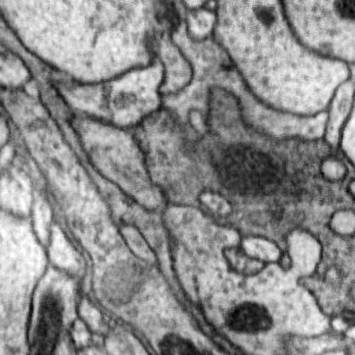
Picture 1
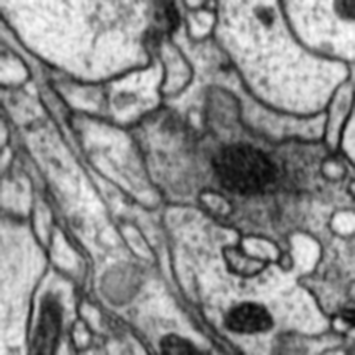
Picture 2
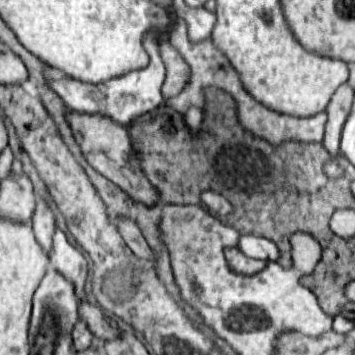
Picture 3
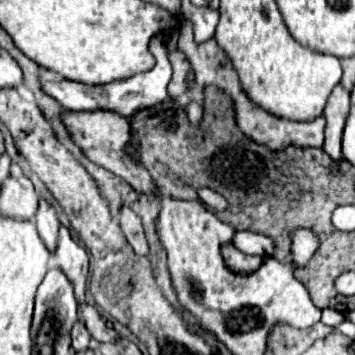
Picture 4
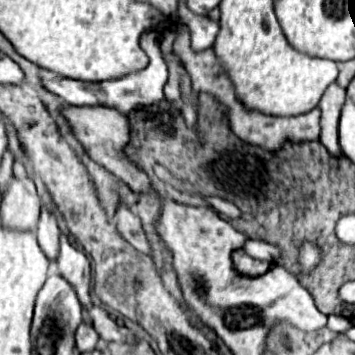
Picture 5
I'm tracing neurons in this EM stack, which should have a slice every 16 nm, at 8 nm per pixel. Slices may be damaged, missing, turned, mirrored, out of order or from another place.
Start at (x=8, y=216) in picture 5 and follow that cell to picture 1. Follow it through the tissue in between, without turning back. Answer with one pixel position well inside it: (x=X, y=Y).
(x=13, y=189)

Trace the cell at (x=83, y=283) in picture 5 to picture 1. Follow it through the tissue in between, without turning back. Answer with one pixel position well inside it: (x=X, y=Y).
(x=61, y=254)

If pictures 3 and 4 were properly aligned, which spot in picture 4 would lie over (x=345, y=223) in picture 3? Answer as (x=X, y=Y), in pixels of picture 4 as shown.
(x=347, y=217)

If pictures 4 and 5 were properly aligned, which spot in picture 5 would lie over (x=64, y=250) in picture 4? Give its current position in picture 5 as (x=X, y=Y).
(x=64, y=256)

